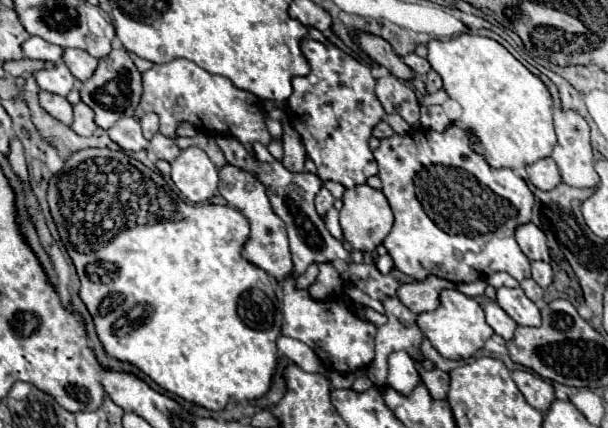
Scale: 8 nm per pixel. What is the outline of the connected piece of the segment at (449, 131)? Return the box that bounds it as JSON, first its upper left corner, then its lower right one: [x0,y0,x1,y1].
[373,125,533,283]

